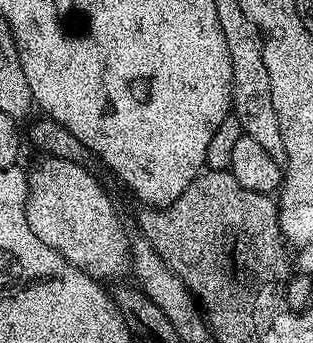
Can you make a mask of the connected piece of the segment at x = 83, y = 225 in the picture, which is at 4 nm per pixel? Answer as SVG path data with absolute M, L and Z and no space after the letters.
M49 154L43 155L41 159L34 169L29 169L26 178L28 186L26 221L28 226L32 226L32 234L36 234L36 238L40 238L44 246L59 252L69 264L76 266L96 281L114 280L125 272L127 275L132 268L130 258L132 240L131 237L126 237L126 232L122 229L122 220L118 217L109 194L102 189L101 182L89 172L91 169L85 164L77 164Z

